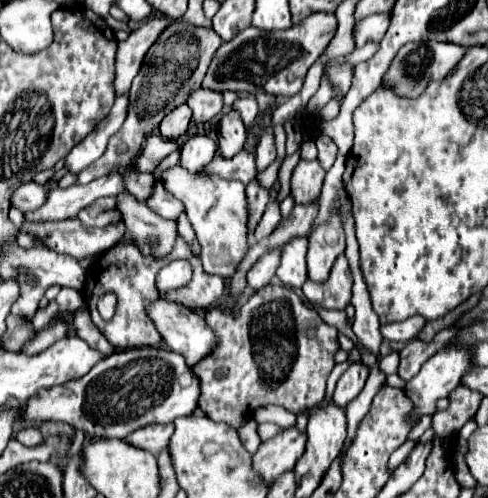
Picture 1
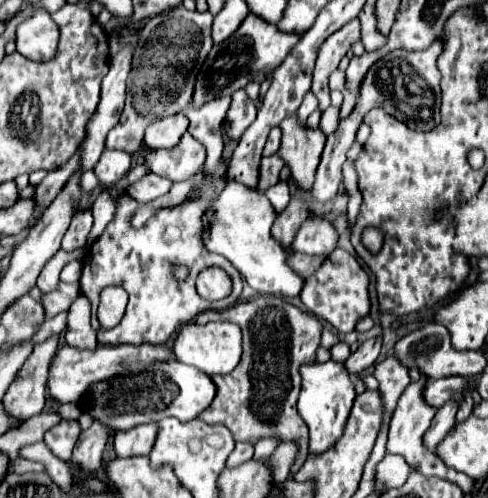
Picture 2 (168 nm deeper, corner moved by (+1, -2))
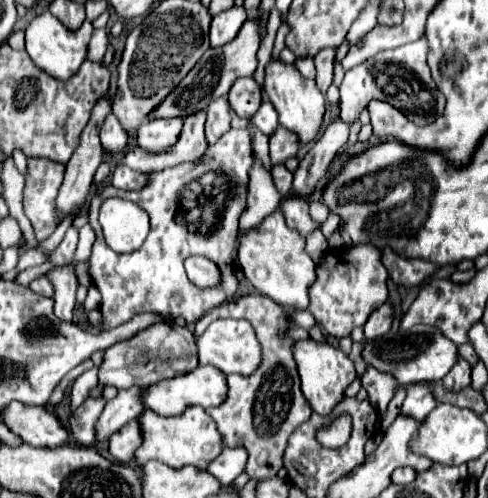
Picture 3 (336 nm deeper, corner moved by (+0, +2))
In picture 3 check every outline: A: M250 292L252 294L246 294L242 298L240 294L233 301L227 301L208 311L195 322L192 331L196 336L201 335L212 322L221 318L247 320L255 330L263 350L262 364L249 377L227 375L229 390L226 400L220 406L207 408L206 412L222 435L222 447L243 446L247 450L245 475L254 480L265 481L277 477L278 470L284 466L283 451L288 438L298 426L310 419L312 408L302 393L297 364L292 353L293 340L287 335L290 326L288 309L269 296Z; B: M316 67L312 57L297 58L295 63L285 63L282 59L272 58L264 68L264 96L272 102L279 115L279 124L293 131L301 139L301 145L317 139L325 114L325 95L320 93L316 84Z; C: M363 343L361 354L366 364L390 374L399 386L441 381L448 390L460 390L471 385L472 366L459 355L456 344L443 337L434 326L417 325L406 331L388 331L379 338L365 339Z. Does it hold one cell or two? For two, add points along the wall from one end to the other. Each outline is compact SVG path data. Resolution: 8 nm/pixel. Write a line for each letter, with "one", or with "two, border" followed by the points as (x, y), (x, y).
A: one
B: two, border (295, 63), (295, 67), (305, 77), (314, 79)
C: two, border (458, 354), (453, 365), (441, 378), (441, 381)

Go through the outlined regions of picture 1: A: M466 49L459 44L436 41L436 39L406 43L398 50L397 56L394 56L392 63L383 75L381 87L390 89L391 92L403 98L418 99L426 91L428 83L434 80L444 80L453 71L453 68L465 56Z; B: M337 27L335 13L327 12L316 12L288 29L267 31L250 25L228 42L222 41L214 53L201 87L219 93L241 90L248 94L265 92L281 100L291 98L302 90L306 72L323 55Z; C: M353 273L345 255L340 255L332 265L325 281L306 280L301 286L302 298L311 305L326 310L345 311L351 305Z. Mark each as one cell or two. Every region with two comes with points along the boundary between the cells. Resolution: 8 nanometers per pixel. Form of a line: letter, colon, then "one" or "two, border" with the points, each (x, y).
A: one
B: one
C: one

